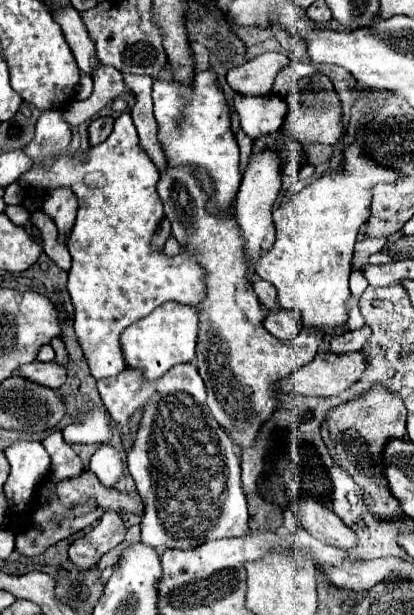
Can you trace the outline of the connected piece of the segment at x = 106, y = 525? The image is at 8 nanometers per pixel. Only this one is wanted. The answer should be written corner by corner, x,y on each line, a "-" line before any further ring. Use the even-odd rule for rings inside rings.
106,512
100,518
100,524
86,536
70,544
70,560
78,566
80,572
88,572
110,548
124,542
126,526
118,512

